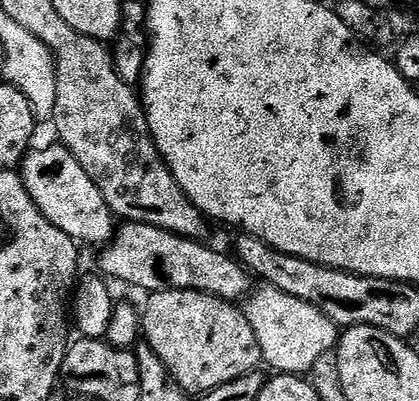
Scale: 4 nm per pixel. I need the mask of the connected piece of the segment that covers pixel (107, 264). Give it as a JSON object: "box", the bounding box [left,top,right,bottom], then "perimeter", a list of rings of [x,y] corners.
{"box":[100,222,254,302],"perimeter":[[[124,222],[100,256],[100,268],[113,281],[140,286],[149,293],[166,290],[207,292],[219,300],[240,302],[253,291],[254,280],[239,259],[207,248],[207,243],[191,240],[149,224]]]}

